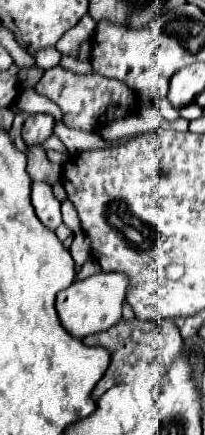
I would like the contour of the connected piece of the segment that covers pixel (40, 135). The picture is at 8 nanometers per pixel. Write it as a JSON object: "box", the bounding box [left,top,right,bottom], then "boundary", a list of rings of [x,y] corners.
{"box":[22,114,54,146],"boundary":[[[34,114],[22,126],[22,138],[28,146],[42,144],[54,132],[54,118],[50,114]]]}

